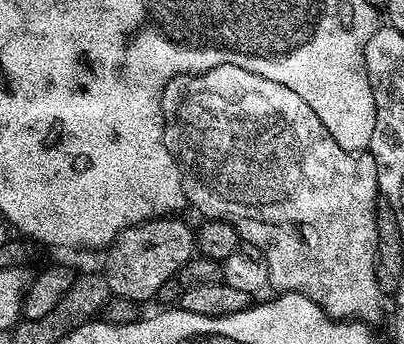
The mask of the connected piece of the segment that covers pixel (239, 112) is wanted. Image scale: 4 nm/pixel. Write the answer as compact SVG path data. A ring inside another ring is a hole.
M225 64L217 68L209 68L203 74L177 74L168 79L159 93L159 107L163 113L163 138L167 148L179 165L183 197L203 213L204 219L216 218L231 222L237 228L240 239L256 246L265 256L265 264L269 264L269 280L276 291L285 294L300 294L313 300L332 316L342 316L347 320L362 319L371 324L379 314L379 298L381 291L375 275L375 249L377 248L375 203L379 193L377 184L377 164L367 150L346 150L329 136L325 124L317 120L317 112L297 96L297 92L289 92L281 84L273 80L265 80L265 76L257 76L257 72L249 72L245 68L237 68L233 64Z

